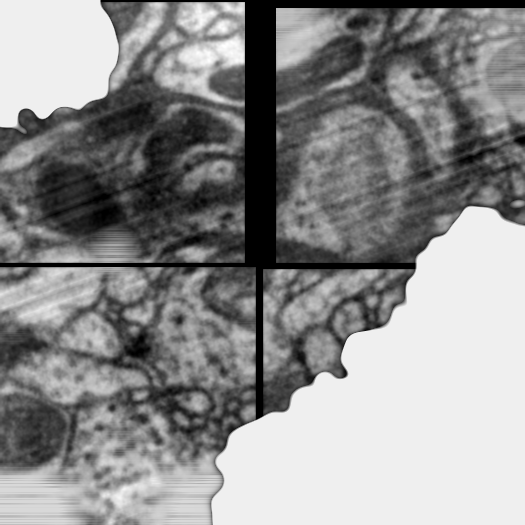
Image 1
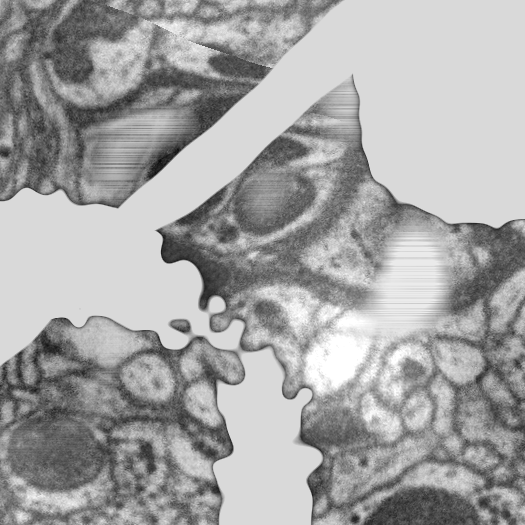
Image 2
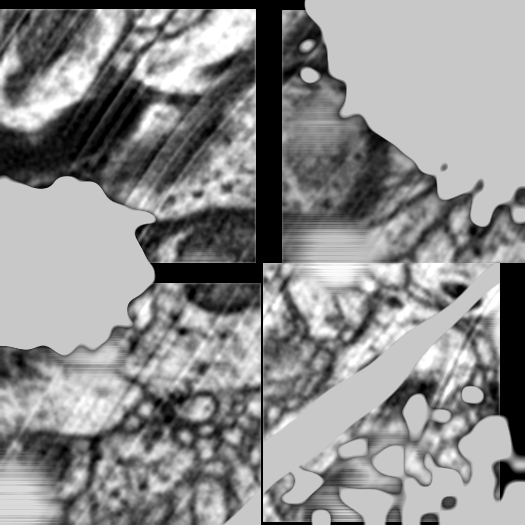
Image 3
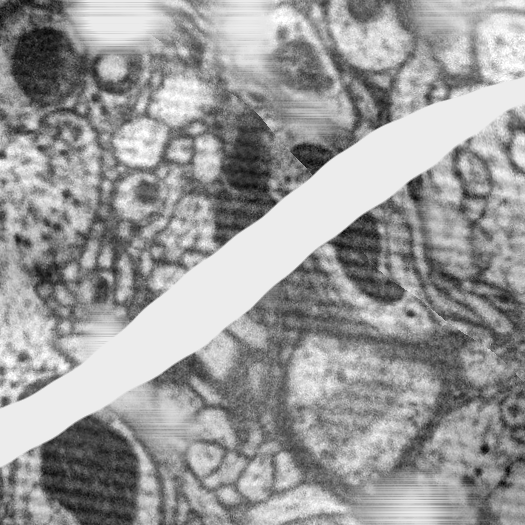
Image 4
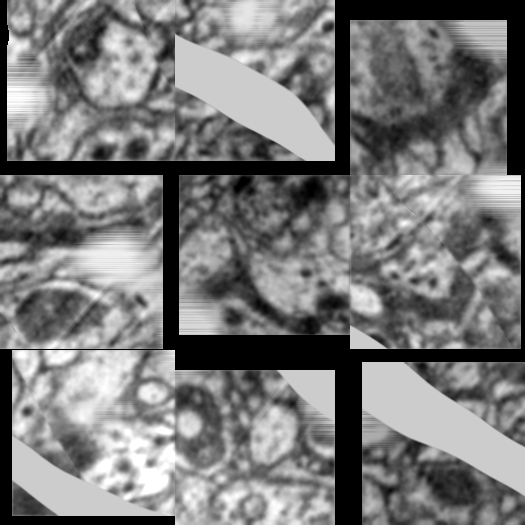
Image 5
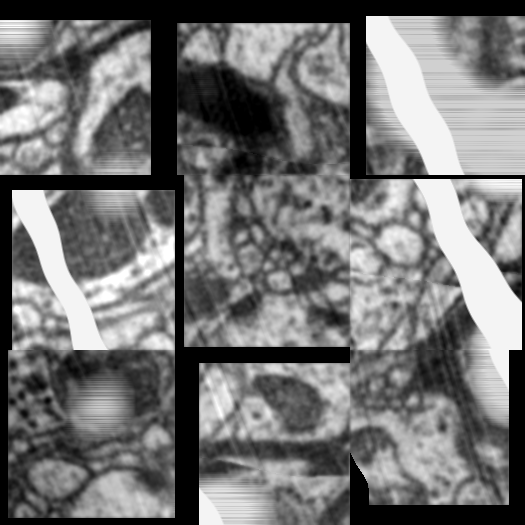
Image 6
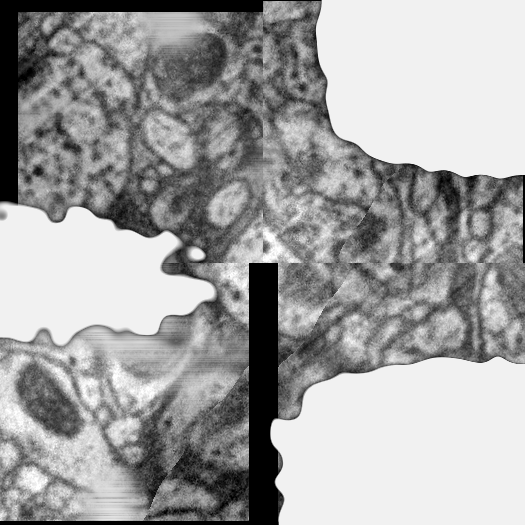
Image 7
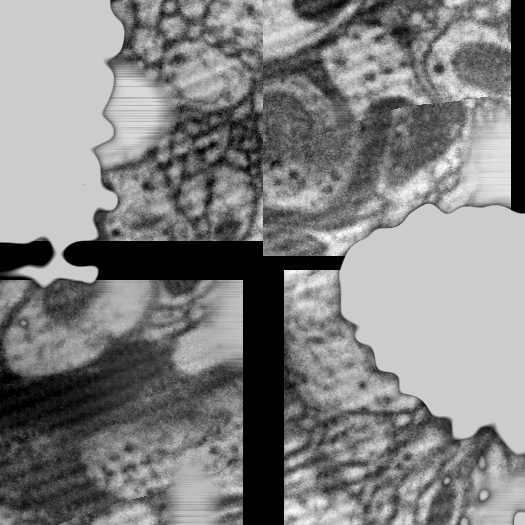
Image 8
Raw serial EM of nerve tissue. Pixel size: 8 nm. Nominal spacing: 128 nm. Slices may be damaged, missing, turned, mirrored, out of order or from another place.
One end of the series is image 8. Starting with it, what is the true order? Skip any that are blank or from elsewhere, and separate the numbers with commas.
8, 3, 1, 6, 2, 4, 5, 7

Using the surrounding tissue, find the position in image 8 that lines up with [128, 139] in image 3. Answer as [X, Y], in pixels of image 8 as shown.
[133, 420]

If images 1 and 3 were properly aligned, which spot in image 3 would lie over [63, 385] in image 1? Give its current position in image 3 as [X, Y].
[69, 407]

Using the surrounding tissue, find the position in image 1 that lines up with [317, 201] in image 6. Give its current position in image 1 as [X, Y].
[154, 470]

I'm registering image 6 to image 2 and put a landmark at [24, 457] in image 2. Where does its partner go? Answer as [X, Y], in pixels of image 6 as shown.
[137, 366]

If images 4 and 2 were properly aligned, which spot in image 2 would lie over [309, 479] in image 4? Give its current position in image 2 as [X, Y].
[479, 319]

